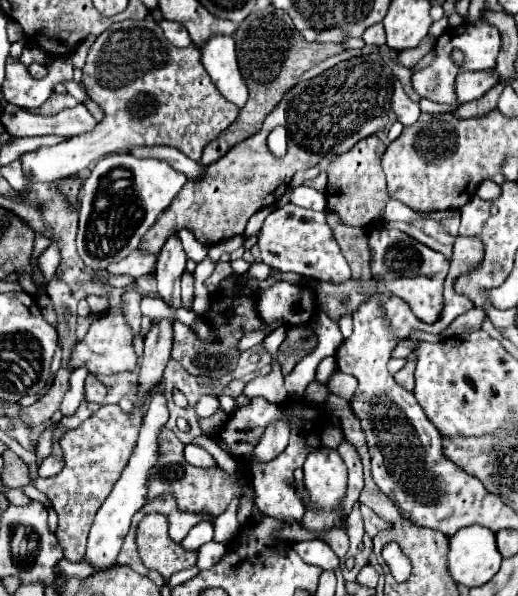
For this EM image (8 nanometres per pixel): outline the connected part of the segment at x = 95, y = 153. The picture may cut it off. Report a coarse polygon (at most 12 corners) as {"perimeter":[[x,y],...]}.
{"perimeter":[[114,23],[82,69],[104,121],[20,155],[30,181],[104,155],[198,161],[238,117],[196,45]]}

